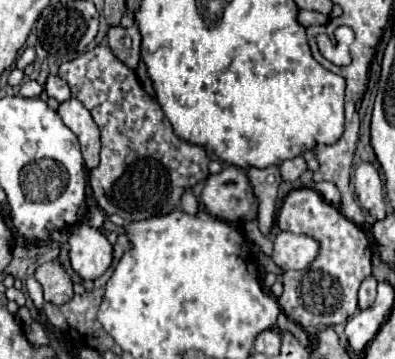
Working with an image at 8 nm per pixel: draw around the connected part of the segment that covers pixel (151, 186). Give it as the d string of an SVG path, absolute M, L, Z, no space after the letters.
M96 46L60 64L58 76L68 82L72 96L84 104L102 132L100 164L90 170L90 186L106 214L118 214L128 224L170 214L180 208L180 198L188 188L208 178L206 150L180 142L160 104L144 92L134 72L108 46Z

